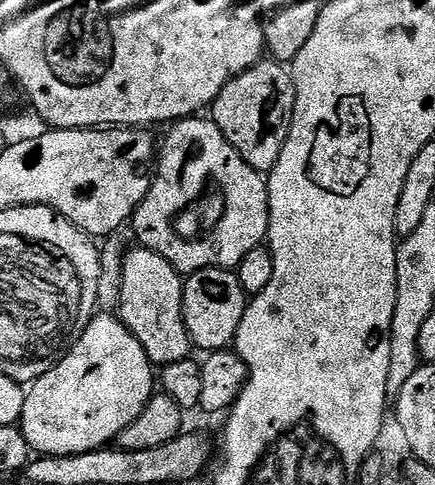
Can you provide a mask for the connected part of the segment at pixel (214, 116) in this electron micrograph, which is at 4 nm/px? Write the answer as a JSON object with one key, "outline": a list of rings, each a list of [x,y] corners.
{"outline":[[[270,59],[259,61],[253,67],[246,69],[241,75],[232,77],[227,85],[217,95],[217,99],[209,106],[210,120],[225,135],[225,139],[258,173],[270,173],[281,155],[281,147],[285,147],[285,139],[291,130],[291,120],[295,114],[295,80],[290,72],[280,62]]]}

